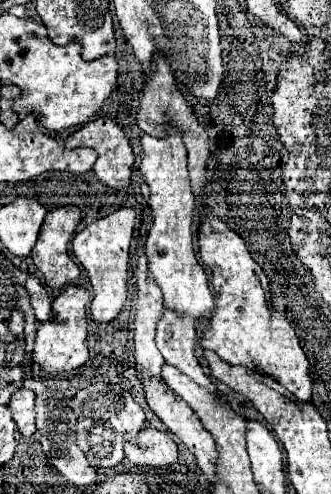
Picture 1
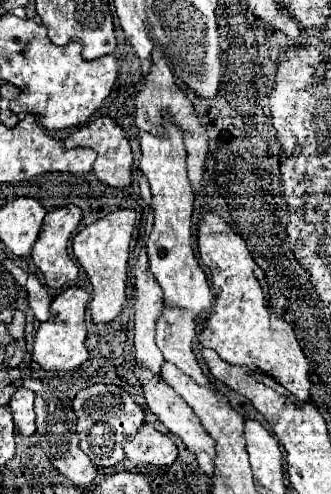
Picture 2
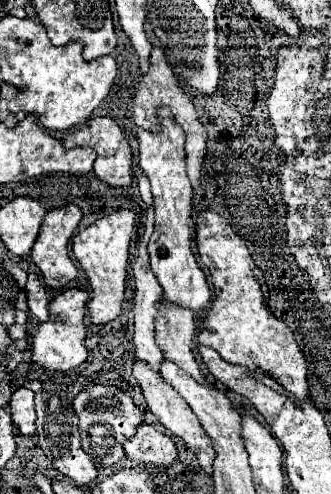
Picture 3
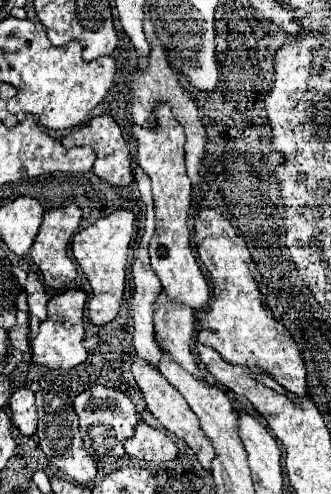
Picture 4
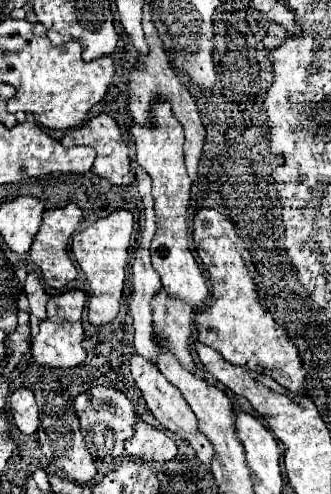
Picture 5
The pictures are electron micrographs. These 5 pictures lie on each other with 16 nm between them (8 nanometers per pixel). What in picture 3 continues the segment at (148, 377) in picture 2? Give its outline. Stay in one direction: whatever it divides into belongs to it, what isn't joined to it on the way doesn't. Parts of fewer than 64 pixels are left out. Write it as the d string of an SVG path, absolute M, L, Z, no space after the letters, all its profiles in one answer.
M134 362L132 372L134 372L138 384L142 386L142 394L144 394L144 398L146 398L148 410L150 410L172 434L176 434L180 440L184 440L184 444L196 455L200 466L202 466L202 470L204 470L206 474L212 474L212 462L214 462L214 458L216 458L214 444L212 444L210 436L204 432L204 428L200 428L200 422L198 422L196 414L192 412L192 408L188 408L186 400L184 400L160 374L152 372L152 370L146 368L144 364Z

